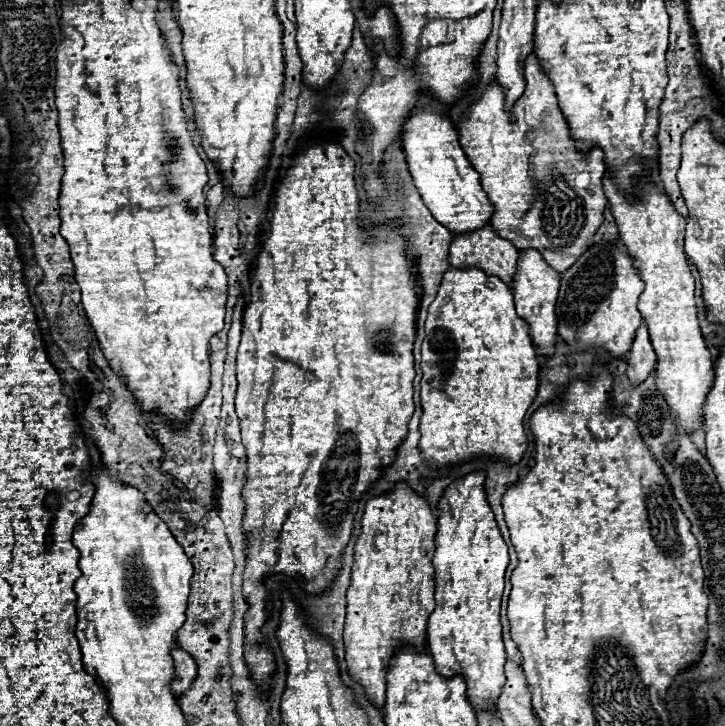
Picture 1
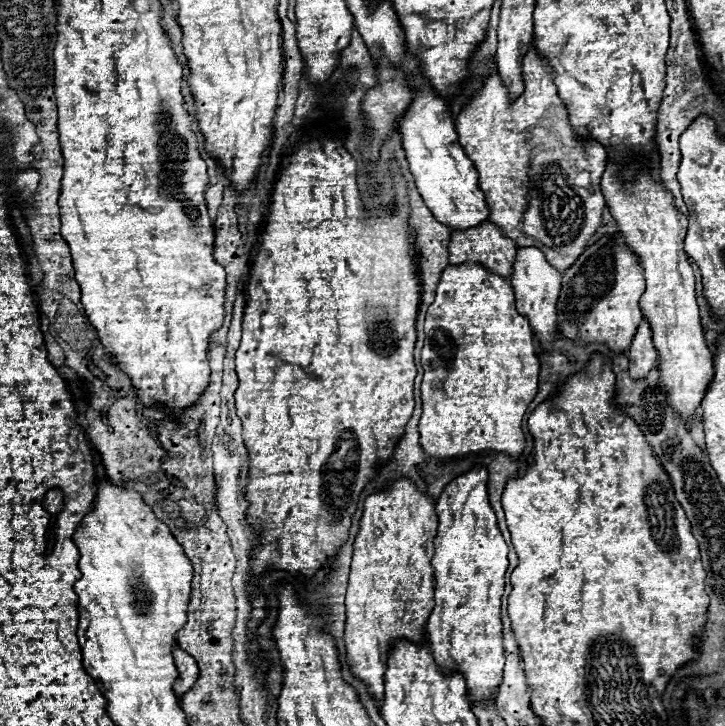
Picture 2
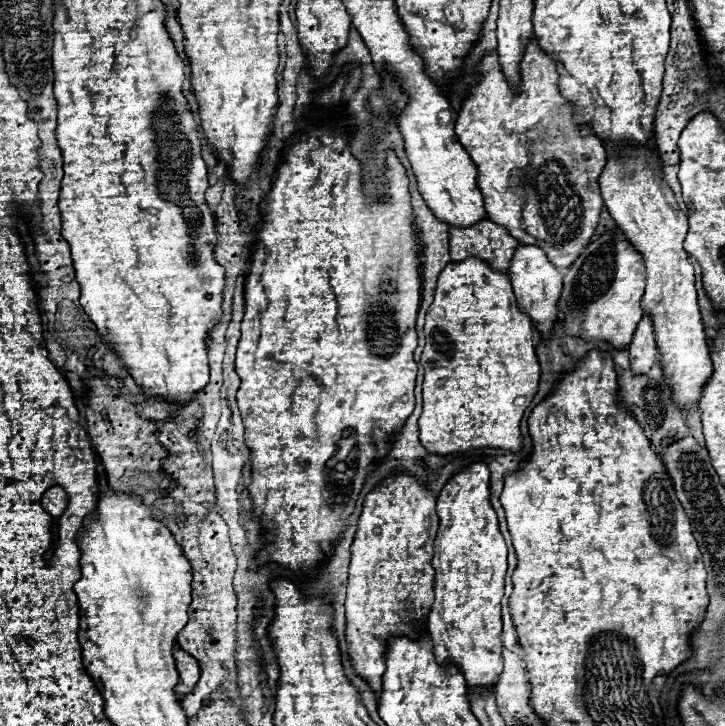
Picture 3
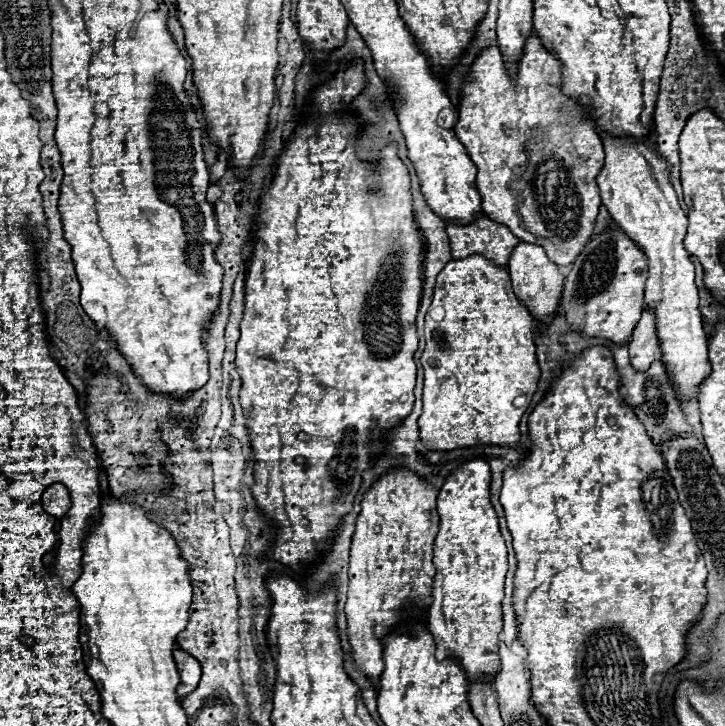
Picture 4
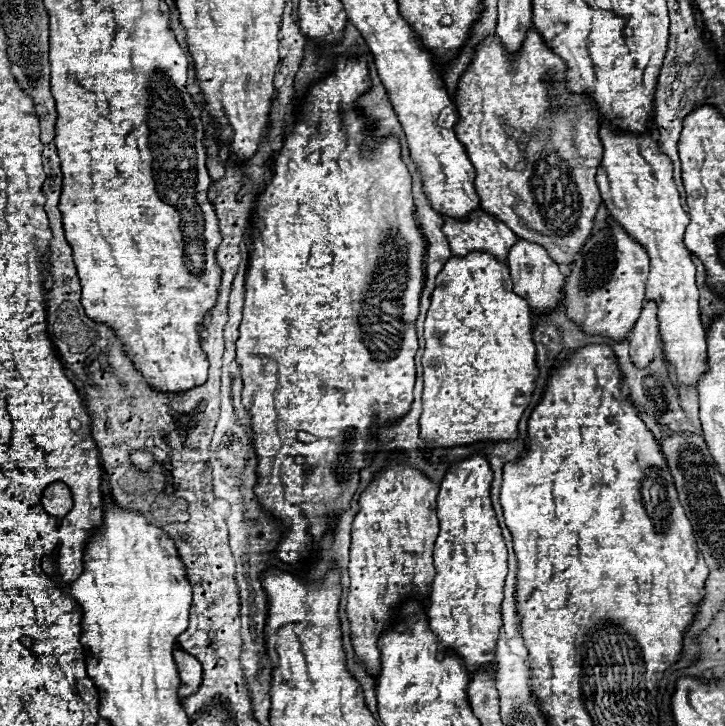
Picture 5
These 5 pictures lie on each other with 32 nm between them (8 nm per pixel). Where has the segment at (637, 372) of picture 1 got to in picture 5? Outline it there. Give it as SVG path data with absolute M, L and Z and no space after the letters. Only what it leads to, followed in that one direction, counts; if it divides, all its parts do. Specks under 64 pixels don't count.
M648 302L642 308L642 314L636 326L630 332L630 358L634 366L646 368L660 354L660 336L658 336L658 318L656 304Z

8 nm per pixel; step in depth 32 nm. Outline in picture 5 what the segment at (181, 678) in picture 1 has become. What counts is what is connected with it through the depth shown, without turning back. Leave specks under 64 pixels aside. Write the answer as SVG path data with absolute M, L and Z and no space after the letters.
M174 650L174 660L176 660L176 666L178 666L178 672L180 672L180 688L178 688L178 696L180 698L186 698L190 694L194 694L194 690L198 690L200 682L202 682L202 666L200 662L186 654L184 650Z

